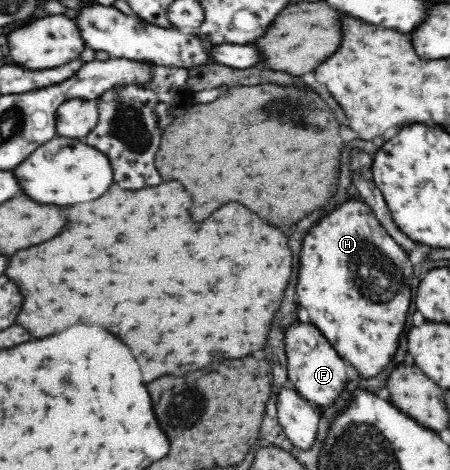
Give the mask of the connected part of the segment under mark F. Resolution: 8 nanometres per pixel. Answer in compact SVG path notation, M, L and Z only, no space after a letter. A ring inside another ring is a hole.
M295 324L287 332L285 352L287 355L288 382L291 388L303 400L310 402L318 410L335 406L347 388L349 374L347 374L347 366L343 363L343 359L329 344L321 331L312 324Z

